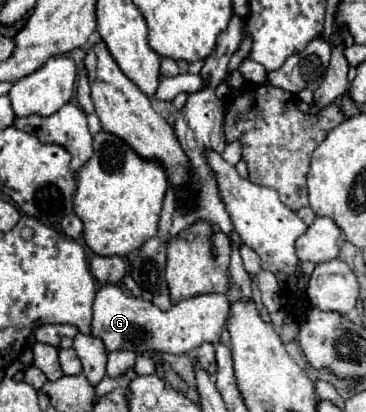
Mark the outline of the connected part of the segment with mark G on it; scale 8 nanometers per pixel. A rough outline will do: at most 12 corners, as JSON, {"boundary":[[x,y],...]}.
{"boundary":[[98,289],[90,335],[106,353],[192,353],[218,343],[226,295],[170,311]]}

